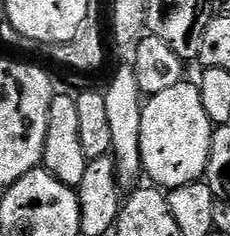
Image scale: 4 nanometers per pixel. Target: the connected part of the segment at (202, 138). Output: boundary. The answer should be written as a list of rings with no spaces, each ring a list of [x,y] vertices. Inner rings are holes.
[[[185,80],[174,84],[174,88],[166,88],[166,92],[158,92],[151,95],[144,102],[142,112],[142,164],[143,173],[148,174],[157,187],[165,191],[174,188],[182,188],[191,182],[201,181],[208,169],[208,157],[210,156],[210,144],[214,124],[206,116],[206,108],[202,108],[202,96],[199,85],[195,81]]]

